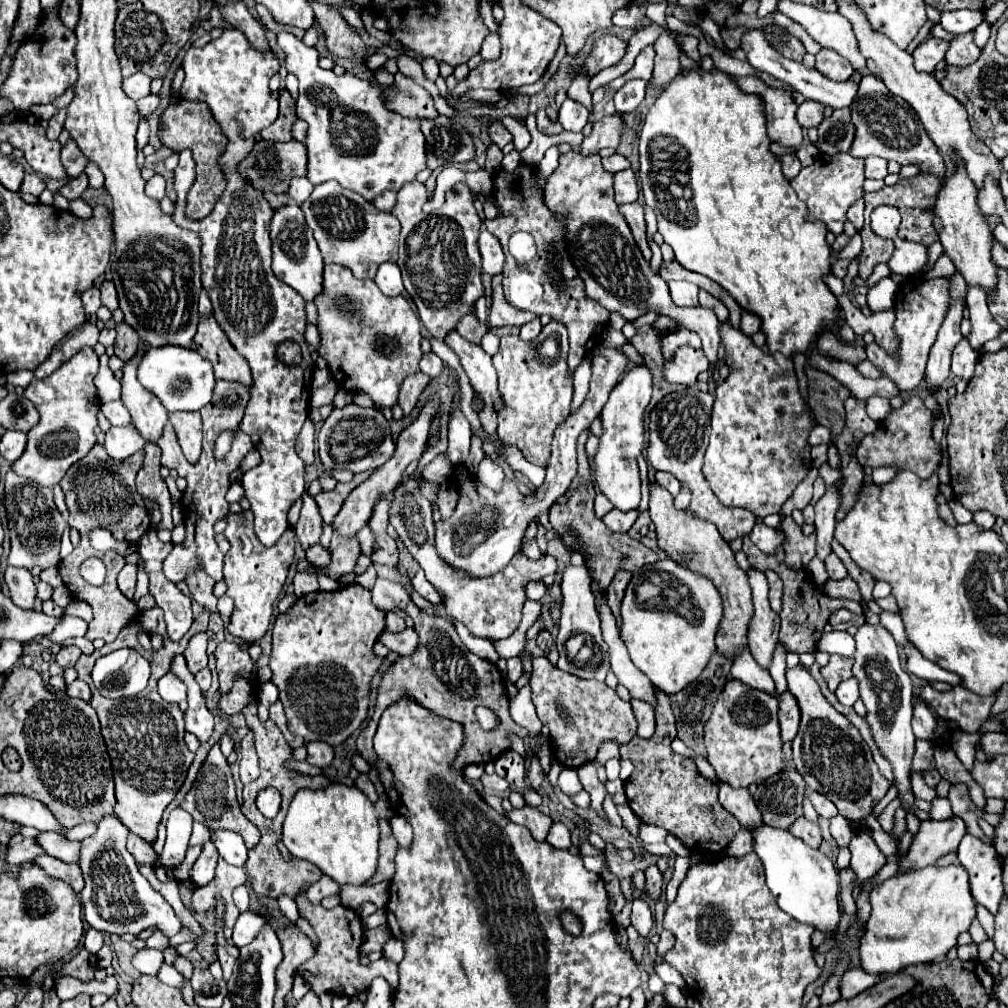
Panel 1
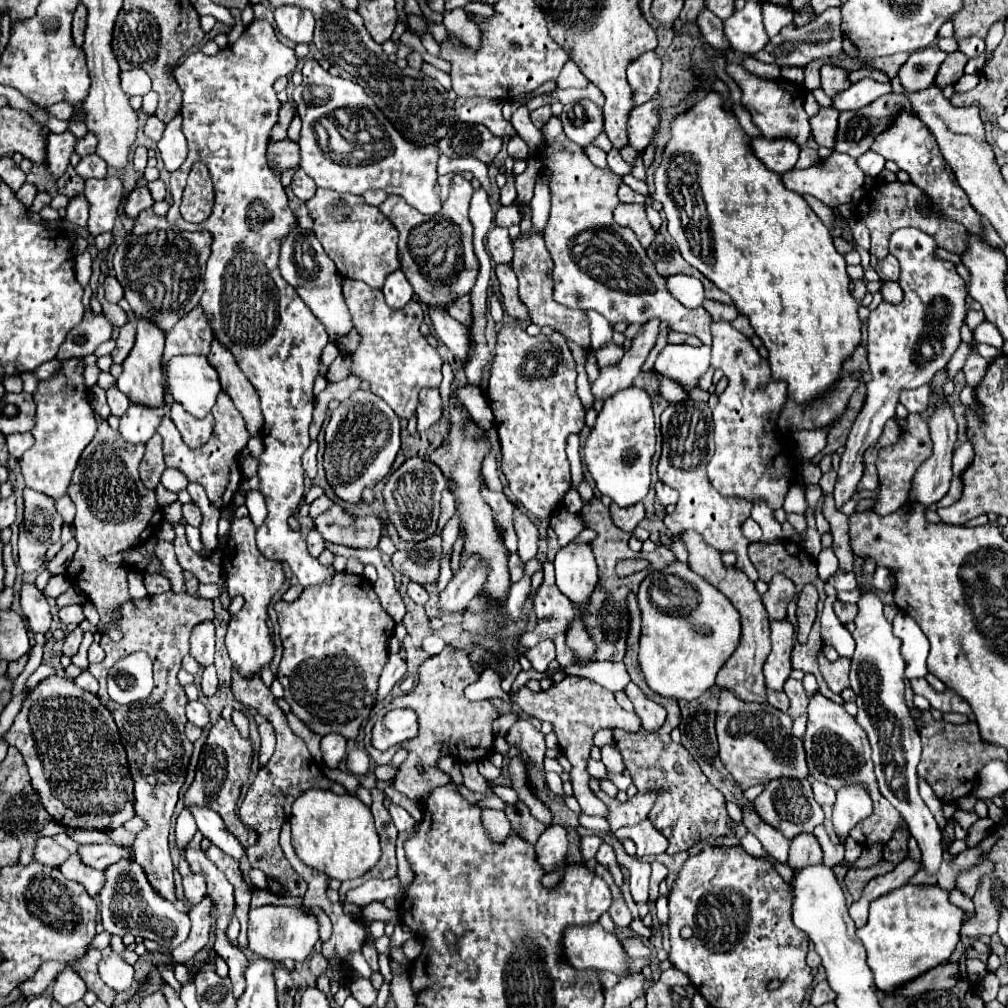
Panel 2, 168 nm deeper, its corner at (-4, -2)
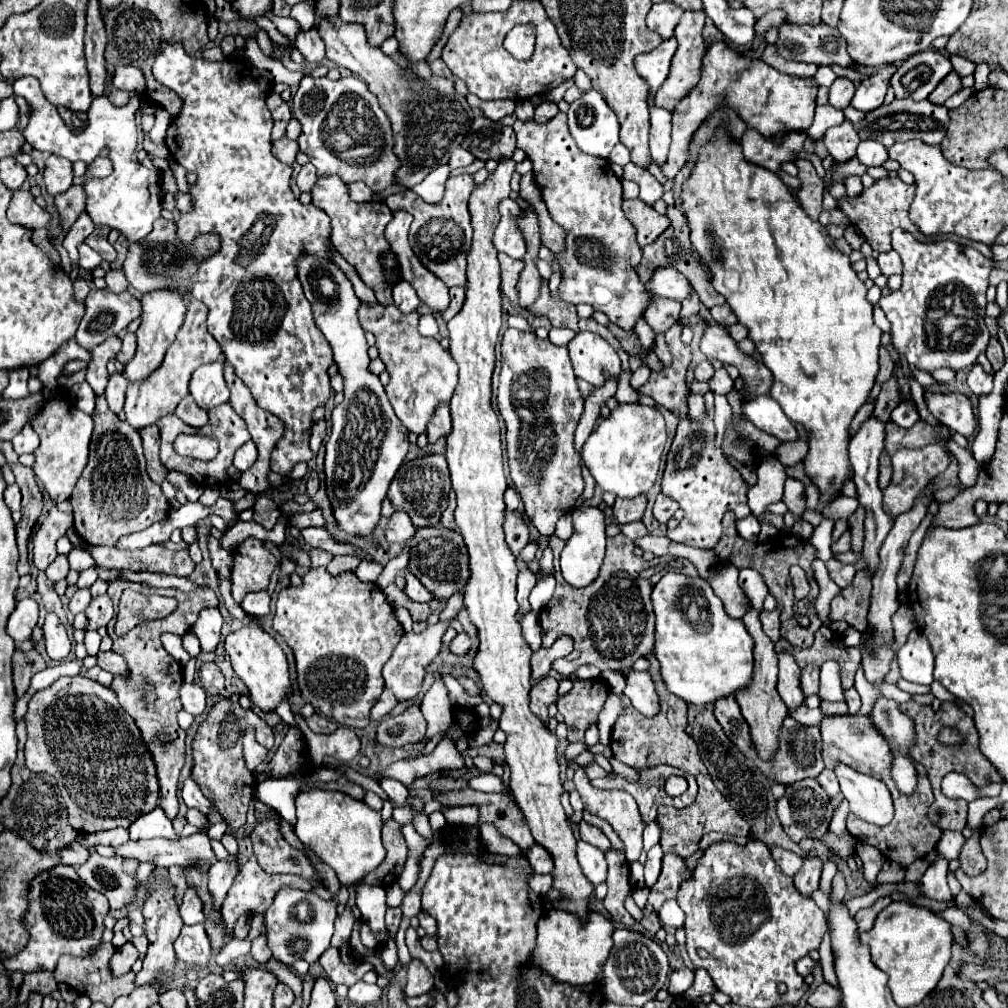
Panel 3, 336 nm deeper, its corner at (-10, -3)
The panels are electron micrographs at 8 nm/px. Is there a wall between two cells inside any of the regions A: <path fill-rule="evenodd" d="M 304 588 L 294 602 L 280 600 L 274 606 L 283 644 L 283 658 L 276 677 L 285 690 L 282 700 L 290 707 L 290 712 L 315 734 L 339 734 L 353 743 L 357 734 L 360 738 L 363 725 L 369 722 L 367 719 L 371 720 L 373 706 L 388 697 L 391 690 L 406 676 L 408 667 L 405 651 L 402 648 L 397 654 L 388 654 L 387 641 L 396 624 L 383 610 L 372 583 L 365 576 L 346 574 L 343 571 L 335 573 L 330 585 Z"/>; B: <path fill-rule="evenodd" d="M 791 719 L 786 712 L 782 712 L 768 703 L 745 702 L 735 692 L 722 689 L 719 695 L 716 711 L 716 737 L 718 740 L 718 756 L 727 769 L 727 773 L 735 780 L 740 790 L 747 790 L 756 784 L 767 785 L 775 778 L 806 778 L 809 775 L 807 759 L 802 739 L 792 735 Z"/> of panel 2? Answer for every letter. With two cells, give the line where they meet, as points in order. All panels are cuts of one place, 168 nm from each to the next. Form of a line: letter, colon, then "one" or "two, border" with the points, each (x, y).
A: two, border (388, 654), (387, 661), (382, 667), (377, 682), (376, 694), (378, 701)
B: one

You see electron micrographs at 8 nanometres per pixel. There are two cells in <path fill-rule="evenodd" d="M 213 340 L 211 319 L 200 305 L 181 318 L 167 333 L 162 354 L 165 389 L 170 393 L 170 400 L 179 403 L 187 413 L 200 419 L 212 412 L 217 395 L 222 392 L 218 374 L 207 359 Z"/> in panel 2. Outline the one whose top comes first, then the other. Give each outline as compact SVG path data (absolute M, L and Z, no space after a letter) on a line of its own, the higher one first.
M201 305L197 306L167 333L162 361L167 363L173 356L187 354L201 354L207 357L213 340L211 319Z
M187 354L173 356L163 363L165 375L165 389L170 393L170 400L179 403L187 413L203 418L212 412L216 404L217 395L222 392L218 374L208 362L206 356L201 354Z

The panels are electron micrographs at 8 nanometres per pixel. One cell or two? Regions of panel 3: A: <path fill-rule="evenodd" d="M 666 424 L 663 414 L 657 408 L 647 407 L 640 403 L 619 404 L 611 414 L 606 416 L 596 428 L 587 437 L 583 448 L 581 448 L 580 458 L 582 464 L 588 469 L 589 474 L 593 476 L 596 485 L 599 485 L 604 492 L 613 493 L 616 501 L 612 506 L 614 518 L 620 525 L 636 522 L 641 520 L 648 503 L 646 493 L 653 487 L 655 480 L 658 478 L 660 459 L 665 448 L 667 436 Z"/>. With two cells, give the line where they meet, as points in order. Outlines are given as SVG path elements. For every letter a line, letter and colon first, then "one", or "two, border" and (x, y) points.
A: two, border (645, 494), (636, 494), (631, 497), (616, 497)

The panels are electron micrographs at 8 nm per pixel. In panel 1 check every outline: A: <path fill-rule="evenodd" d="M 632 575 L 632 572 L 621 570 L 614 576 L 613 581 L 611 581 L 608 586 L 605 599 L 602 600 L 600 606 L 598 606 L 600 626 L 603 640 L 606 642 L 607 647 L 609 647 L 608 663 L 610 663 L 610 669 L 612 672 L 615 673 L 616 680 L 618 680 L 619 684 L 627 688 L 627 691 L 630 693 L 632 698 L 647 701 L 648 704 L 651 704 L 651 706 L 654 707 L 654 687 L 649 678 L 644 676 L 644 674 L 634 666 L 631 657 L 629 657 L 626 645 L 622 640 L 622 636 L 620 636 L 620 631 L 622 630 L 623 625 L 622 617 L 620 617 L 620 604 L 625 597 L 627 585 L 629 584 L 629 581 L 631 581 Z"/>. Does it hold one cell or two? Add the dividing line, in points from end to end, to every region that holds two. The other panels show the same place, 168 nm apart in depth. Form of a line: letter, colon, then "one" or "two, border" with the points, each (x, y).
A: two, border (605, 598), (606, 604), (620, 630)

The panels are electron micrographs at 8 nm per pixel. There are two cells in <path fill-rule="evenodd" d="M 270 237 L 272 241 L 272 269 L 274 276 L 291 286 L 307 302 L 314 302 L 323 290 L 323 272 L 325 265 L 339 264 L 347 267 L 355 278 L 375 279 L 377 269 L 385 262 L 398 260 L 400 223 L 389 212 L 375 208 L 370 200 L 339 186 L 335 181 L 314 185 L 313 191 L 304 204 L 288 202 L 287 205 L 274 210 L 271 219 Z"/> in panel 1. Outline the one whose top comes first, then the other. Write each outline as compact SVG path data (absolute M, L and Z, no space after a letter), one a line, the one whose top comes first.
M335 181L314 185L304 204L300 205L305 220L314 234L325 265L347 267L355 278L375 279L377 269L385 262L398 260L400 223L389 212L375 208L370 200L339 186Z
M288 202L282 208L274 210L270 225L270 237L274 276L294 288L305 301L314 302L323 290L325 263L300 205Z

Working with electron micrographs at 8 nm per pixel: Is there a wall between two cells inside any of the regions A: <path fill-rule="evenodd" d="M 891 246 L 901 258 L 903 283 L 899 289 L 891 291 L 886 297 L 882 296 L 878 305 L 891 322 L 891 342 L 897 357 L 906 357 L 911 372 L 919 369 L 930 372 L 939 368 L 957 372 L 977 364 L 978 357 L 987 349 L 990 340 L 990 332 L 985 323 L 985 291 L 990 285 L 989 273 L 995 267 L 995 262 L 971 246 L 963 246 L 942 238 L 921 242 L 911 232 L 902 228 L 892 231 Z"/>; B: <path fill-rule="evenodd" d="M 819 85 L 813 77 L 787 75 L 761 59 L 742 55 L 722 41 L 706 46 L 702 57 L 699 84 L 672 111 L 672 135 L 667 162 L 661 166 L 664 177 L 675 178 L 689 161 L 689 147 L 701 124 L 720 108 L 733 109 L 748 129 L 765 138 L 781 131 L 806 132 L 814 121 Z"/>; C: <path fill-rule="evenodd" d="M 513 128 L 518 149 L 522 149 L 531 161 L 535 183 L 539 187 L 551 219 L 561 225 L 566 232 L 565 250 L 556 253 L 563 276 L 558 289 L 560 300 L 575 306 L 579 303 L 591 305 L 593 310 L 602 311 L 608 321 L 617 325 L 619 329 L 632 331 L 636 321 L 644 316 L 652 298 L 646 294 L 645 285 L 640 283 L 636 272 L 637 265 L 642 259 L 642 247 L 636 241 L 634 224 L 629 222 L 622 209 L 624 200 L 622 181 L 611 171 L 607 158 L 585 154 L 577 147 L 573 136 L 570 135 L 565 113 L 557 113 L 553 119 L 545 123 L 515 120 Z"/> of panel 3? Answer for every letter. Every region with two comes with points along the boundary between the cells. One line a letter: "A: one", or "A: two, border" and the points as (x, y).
A: one
B: one
C: one

